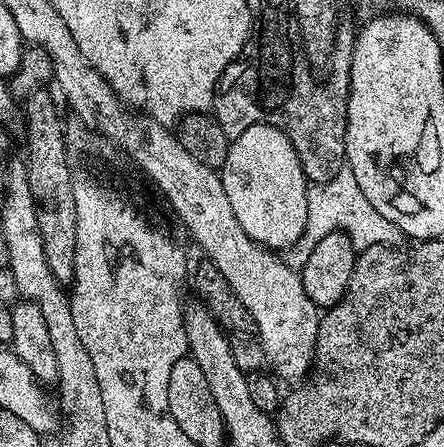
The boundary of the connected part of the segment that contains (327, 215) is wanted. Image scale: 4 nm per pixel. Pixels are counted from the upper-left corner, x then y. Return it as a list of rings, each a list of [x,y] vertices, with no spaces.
[[[344,168],[340,174],[333,176],[333,180],[308,185],[307,223],[303,235],[286,251],[285,261],[291,266],[302,268],[305,260],[309,260],[309,252],[317,248],[317,240],[329,236],[335,230],[347,234],[356,251],[370,246],[389,246],[398,243],[401,238],[397,224],[393,224],[393,220],[385,220],[385,216],[381,216],[381,212],[377,212],[377,208],[365,200],[365,192],[361,192],[361,184],[357,184],[350,168]]]

